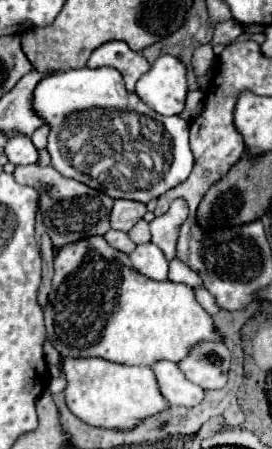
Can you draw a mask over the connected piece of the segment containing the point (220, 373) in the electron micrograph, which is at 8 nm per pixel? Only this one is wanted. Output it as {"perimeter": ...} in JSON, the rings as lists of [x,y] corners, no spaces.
{"perimeter":[[[223,342],[193,344],[189,354],[177,362],[185,378],[205,390],[223,388],[227,384],[231,354]]]}

